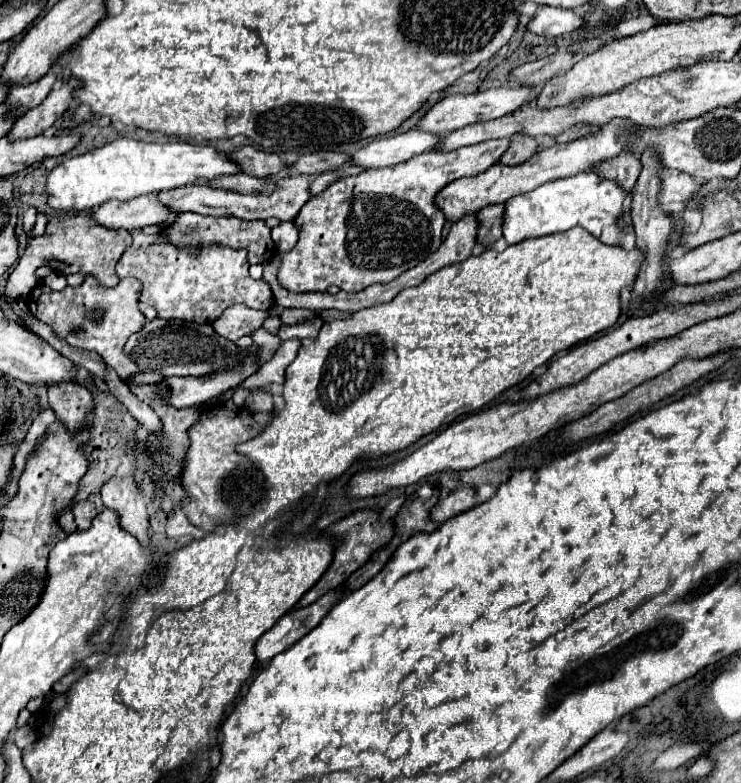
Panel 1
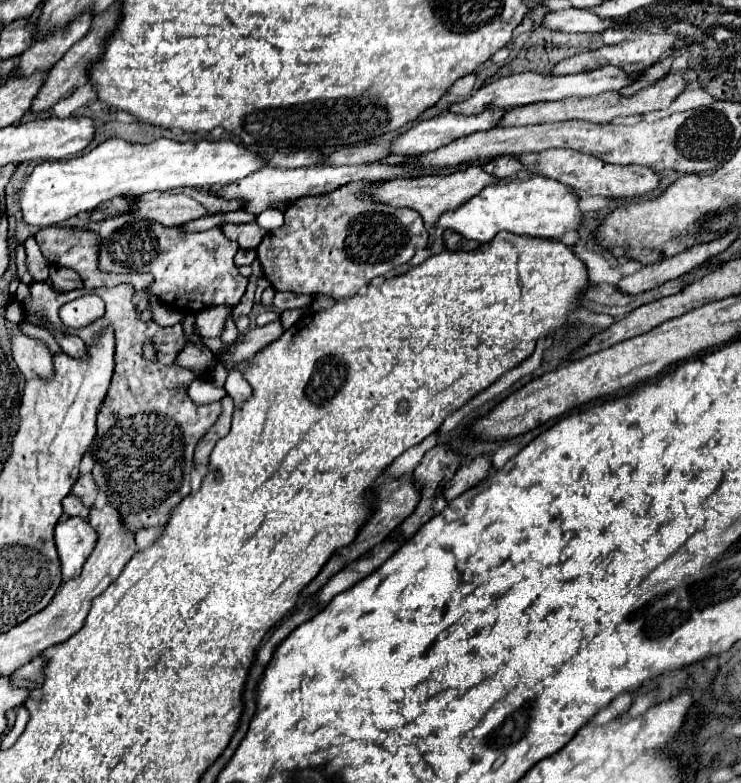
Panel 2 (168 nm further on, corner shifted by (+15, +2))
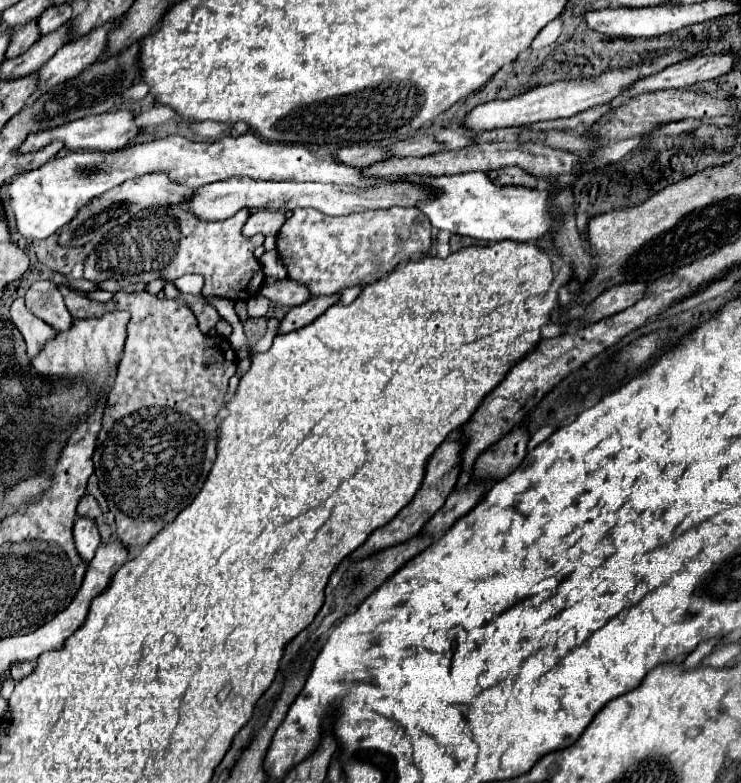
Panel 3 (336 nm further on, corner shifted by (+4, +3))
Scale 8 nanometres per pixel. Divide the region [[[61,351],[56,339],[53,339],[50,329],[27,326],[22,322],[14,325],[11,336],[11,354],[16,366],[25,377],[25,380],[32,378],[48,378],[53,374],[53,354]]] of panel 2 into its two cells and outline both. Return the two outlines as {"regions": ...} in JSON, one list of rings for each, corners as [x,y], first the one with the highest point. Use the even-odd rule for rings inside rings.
{"regions":[[[[24,322],[19,323],[19,326],[20,328],[23,328],[23,332],[27,332],[29,336],[35,337],[36,340],[43,340],[43,342],[45,342],[49,346],[51,353],[55,354],[61,351],[60,345],[58,345],[56,339],[53,339],[50,329],[27,326],[27,324]]],[[[14,325],[12,329],[11,354],[26,381],[48,378],[53,374],[53,353],[49,346],[43,340],[36,340],[23,332],[19,325]]]]}

